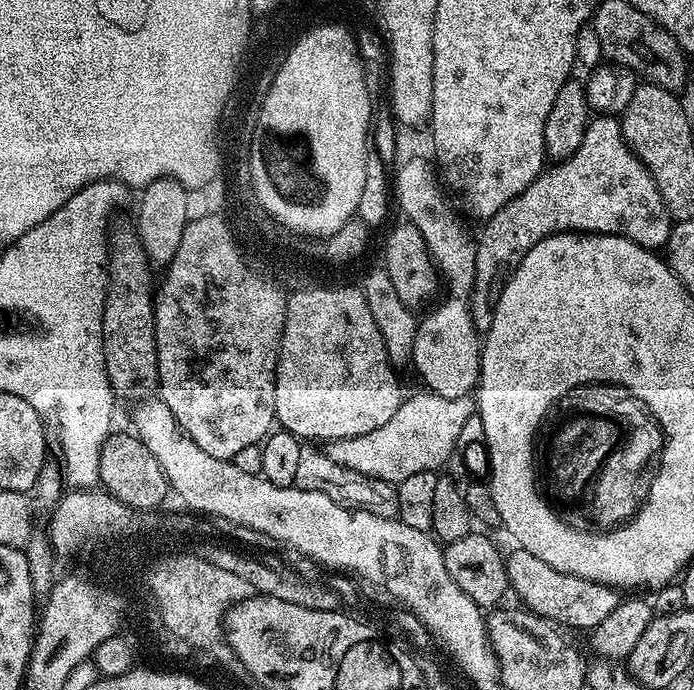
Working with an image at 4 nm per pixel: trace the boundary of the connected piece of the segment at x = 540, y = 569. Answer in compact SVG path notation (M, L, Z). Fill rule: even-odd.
M519 546L507 553L504 565L508 575L508 587L521 600L527 611L551 622L553 625L565 624L568 628L585 628L591 630L603 622L619 606L622 596L617 589L607 588L605 584L590 582L574 574L562 574L554 566L546 566L542 558L534 558L530 550Z

